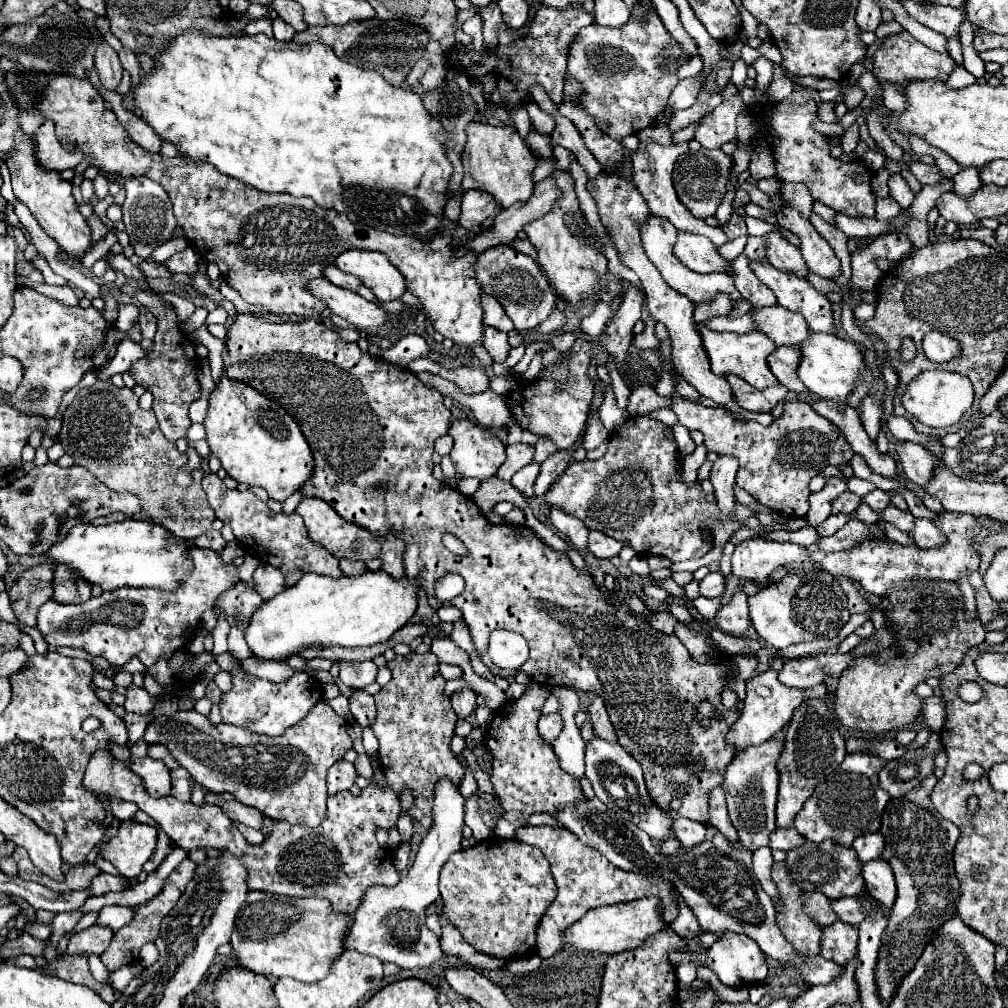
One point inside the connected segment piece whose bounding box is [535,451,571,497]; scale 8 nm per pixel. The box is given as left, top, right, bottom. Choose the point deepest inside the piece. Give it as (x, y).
(551, 469)

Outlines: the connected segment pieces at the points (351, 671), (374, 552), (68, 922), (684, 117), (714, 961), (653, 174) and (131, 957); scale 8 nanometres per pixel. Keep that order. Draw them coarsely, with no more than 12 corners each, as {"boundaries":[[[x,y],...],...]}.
{"boundaries":[[[373,661],[339,663],[339,679],[355,689],[375,683]],[[321,499],[297,509],[309,537],[337,559],[377,559],[381,541]],[[83,911],[55,915],[51,943],[71,931],[83,917]],[[721,95],[707,103],[675,111],[669,129],[677,131],[697,123],[721,103]],[[723,933],[707,955],[675,953],[705,963],[727,987],[763,983],[767,963],[751,937]],[[639,141],[633,185],[651,213],[677,231],[705,235],[715,247],[721,227],[693,219],[677,199],[673,165],[689,142],[665,147]],[[179,863],[163,891],[135,907],[101,961],[113,972],[138,961],[157,939],[161,919],[193,879],[197,863]]]}

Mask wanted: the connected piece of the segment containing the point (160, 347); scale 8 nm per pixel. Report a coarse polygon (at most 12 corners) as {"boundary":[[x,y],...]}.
{"boundary":[[105,255],[123,291],[157,319],[155,345],[129,373],[153,393],[169,441],[187,435],[199,399],[195,343],[175,307],[125,255]]}

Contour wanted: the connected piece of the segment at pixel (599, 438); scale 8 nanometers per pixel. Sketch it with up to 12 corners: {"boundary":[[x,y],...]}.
{"boundary":[[599,409],[591,415],[583,447],[597,449],[609,439],[609,431],[599,419]]}

